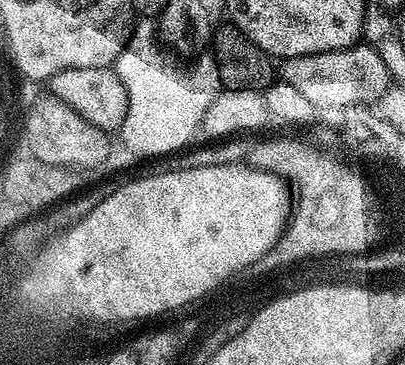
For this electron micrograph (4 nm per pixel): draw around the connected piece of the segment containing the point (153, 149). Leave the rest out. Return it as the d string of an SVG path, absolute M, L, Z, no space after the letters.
M142 19L125 52L115 61L122 81L127 82L131 90L131 113L111 138L107 168L126 171L146 158L179 152L189 146L204 122L207 106L222 84L213 56L201 54L186 67L177 56L156 43L157 37L155 22Z

